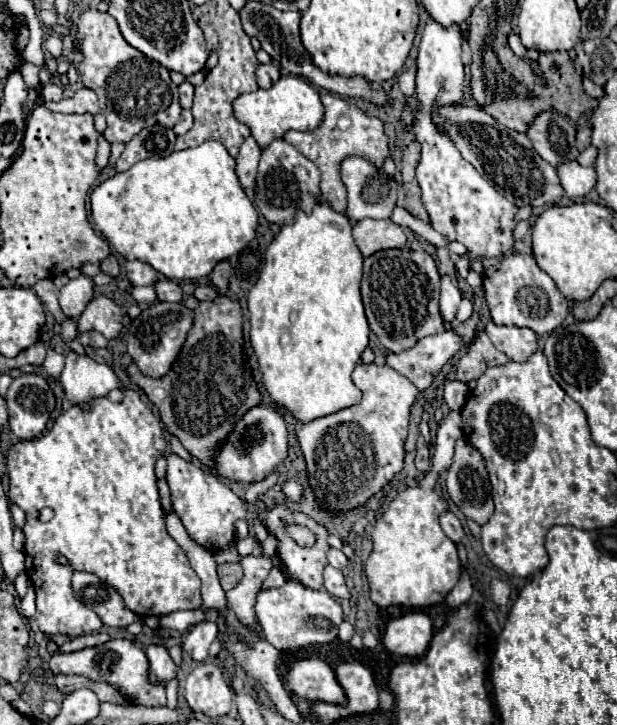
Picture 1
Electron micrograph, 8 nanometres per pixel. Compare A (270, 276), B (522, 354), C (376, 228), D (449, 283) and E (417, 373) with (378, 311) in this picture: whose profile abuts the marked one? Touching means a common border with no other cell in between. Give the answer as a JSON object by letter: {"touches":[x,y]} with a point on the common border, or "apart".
{"A":{"touches":[362,299]},"B":"apart","C":{"touches":[384,249]},"D":{"touches":[438,301]},"E":{"touches":[416,343]}}

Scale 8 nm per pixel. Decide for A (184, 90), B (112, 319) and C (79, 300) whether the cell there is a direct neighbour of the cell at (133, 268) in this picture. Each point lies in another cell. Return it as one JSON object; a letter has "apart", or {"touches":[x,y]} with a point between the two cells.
{"A":"apart","B":"apart","C":"apart"}

